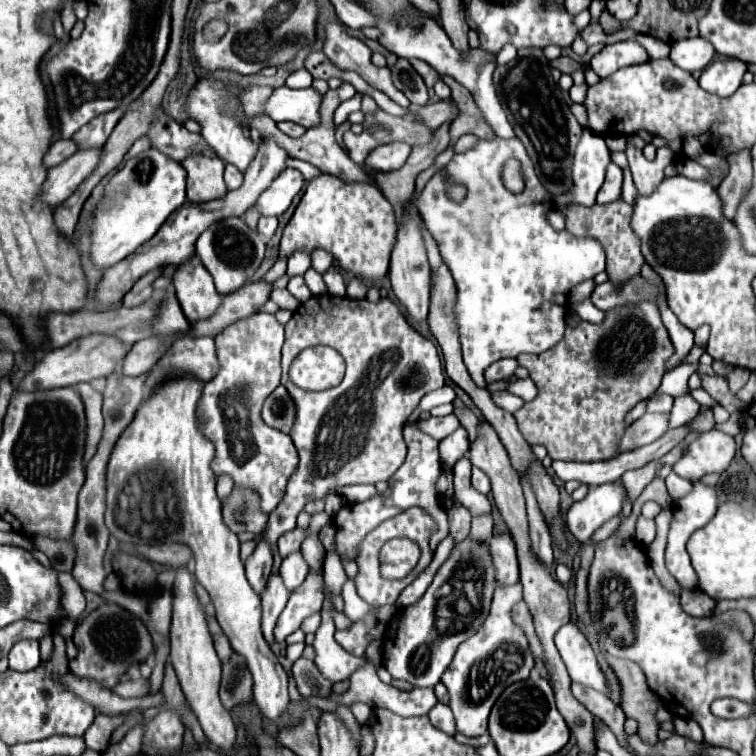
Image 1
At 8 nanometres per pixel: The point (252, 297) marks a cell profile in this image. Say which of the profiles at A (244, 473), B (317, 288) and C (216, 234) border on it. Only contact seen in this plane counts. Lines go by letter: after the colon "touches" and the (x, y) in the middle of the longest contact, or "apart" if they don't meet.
A: touches (235, 321)
B: apart
C: touches (236, 289)

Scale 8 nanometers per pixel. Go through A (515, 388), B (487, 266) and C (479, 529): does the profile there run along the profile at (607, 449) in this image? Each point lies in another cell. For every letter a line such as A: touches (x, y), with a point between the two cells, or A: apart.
A: touches (535, 387)
B: touches (546, 349)
C: apart

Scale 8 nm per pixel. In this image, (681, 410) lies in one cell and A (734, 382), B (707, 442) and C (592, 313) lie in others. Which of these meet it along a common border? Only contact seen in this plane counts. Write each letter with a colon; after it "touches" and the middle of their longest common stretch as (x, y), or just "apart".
A: apart
B: apart
C: apart

